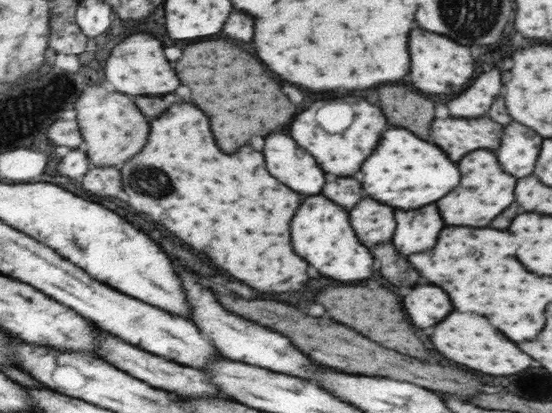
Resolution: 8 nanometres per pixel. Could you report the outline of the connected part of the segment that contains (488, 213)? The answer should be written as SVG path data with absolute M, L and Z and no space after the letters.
M488 150L470 152L470 156L458 164L462 164L462 188L454 188L446 200L438 200L438 208L442 208L442 216L446 216L446 226L484 228L494 216L498 216L508 204L514 202L512 190L516 182L512 176L498 168L494 154Z

